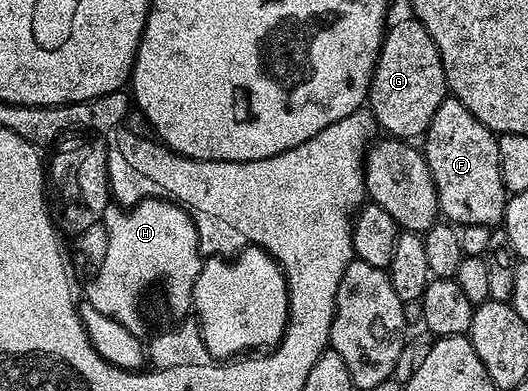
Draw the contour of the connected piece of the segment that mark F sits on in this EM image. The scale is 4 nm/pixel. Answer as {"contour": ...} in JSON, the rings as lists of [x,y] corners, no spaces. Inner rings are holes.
{"contour":[[[448,97],[430,119],[425,143],[426,164],[436,185],[439,212],[462,227],[484,225],[493,228],[501,224],[508,192],[500,173],[498,135],[476,121],[460,100]]]}

